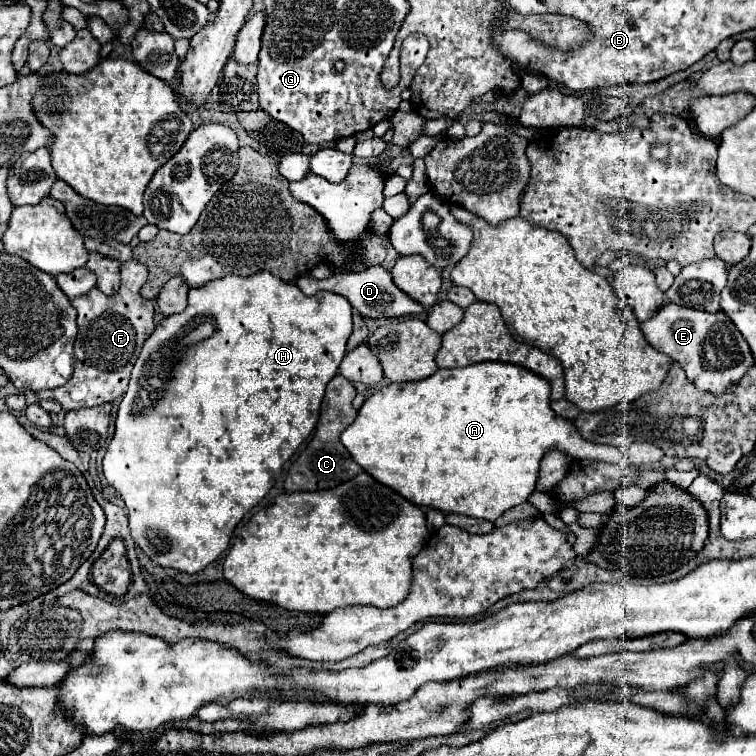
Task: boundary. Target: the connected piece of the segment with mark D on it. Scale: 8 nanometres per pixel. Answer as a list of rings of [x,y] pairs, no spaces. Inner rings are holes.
[[[367,267],[365,271],[343,271],[343,273],[333,273],[329,279],[317,281],[311,275],[303,275],[297,281],[297,287],[305,293],[305,295],[315,295],[319,291],[333,291],[343,295],[363,317],[401,317],[401,315],[419,315],[425,309],[421,305],[417,305],[413,299],[405,297],[405,293],[401,293],[391,279],[391,273],[383,267]]]

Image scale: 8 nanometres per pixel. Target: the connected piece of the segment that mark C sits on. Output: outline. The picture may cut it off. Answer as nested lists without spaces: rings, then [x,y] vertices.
[[[335,375],[329,385],[327,385],[327,393],[323,399],[323,407],[321,407],[321,417],[319,423],[315,427],[313,439],[309,441],[307,449],[303,451],[303,455],[299,455],[285,479],[285,489],[287,491],[319,491],[319,489],[331,489],[337,487],[349,479],[353,479],[359,471],[363,471],[351,457],[351,453],[343,447],[343,443],[339,441],[339,435],[345,431],[345,427],[349,427],[355,421],[357,411],[353,409],[351,401],[357,395],[357,389],[343,377],[343,375]]]

